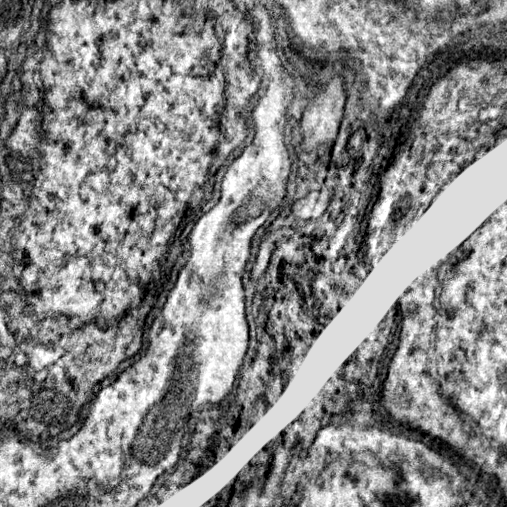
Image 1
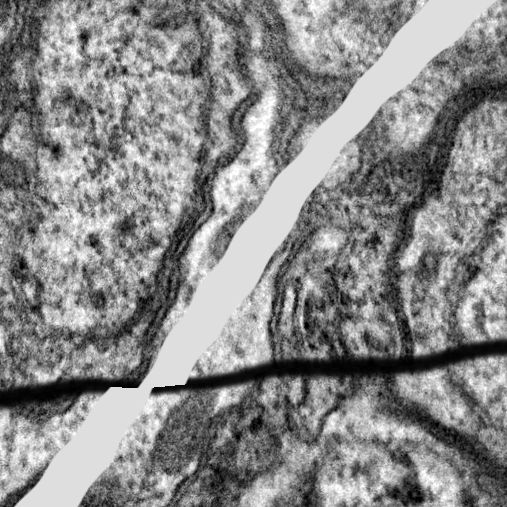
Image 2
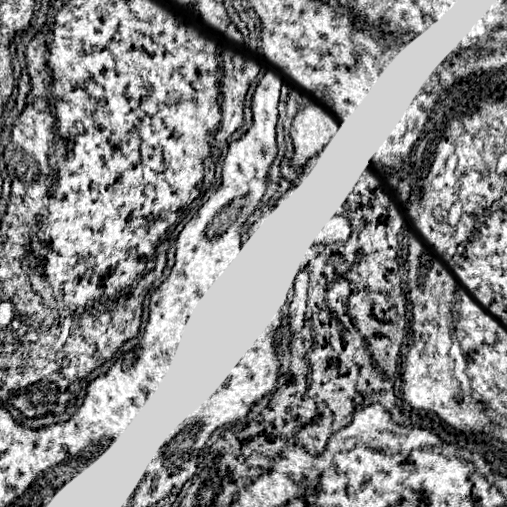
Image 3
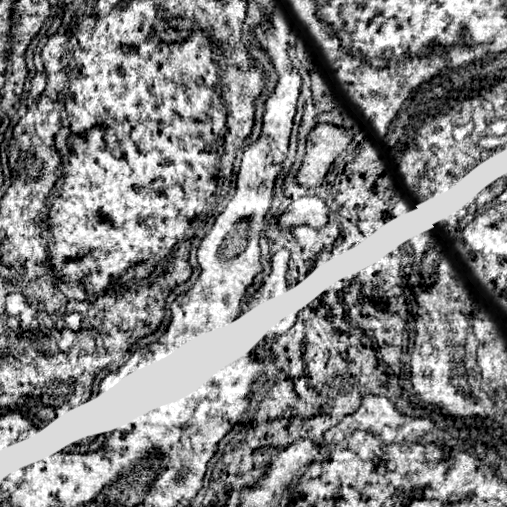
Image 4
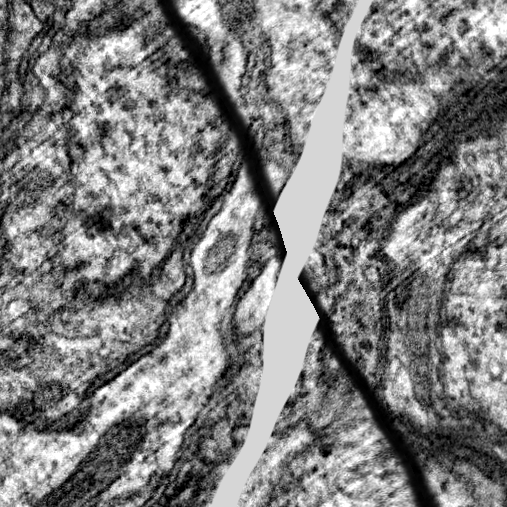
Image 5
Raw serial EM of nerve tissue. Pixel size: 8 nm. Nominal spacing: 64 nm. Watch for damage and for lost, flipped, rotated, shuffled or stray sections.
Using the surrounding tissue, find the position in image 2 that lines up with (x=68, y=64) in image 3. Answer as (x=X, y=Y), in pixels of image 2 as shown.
(x=57, y=82)

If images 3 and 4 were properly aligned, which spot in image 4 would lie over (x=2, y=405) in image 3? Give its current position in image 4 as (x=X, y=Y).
(x=17, y=412)

